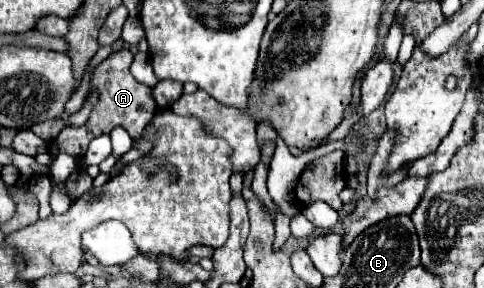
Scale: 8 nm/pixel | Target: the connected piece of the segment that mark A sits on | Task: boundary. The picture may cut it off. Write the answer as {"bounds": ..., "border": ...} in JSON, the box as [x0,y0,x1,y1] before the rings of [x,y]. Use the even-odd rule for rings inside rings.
{"bounds":[49,48,157,200],"border":[[[123,48],[115,54],[111,54],[107,60],[103,60],[95,68],[93,78],[91,78],[91,88],[95,88],[99,92],[99,104],[93,108],[89,120],[81,128],[63,128],[61,134],[49,146],[51,162],[57,158],[59,152],[65,152],[77,160],[77,170],[67,180],[53,182],[53,188],[63,190],[71,200],[77,200],[85,190],[89,190],[93,186],[93,178],[85,172],[87,166],[83,164],[83,156],[85,156],[91,140],[101,134],[109,134],[115,126],[125,128],[131,138],[137,138],[137,136],[141,136],[141,128],[145,128],[145,120],[149,120],[149,116],[153,116],[153,112],[157,112],[157,104],[151,96],[151,88],[145,84],[139,84],[131,76],[131,72],[129,72],[131,62],[133,62],[133,54],[127,48]],[[51,148],[53,148],[53,152],[51,152]]]}

